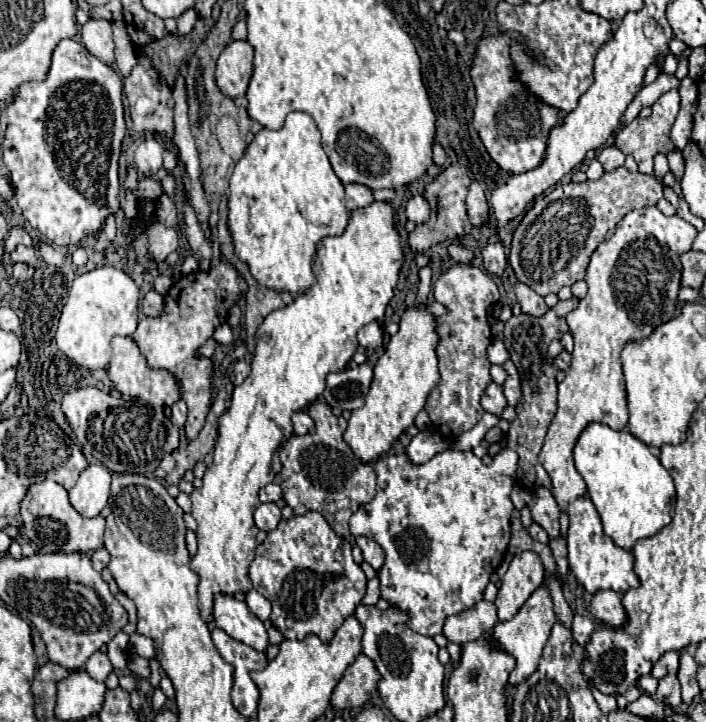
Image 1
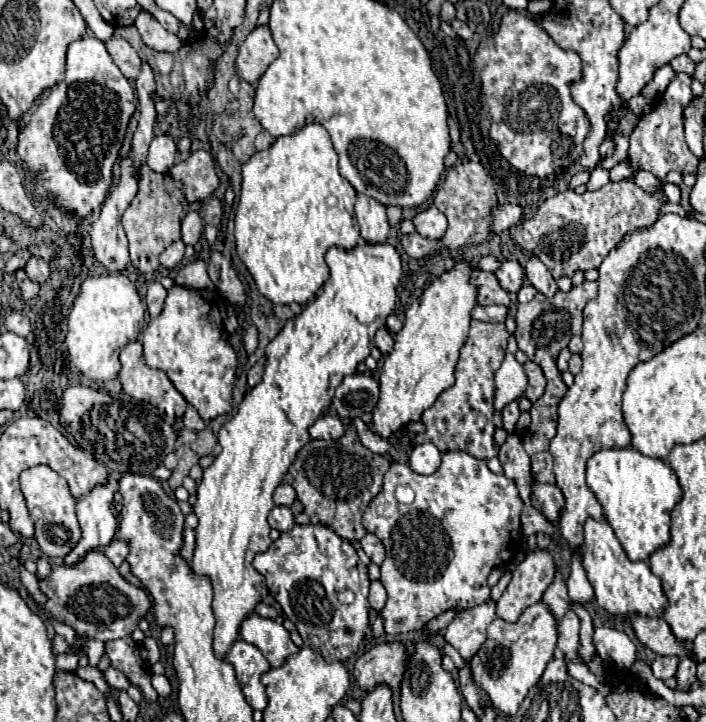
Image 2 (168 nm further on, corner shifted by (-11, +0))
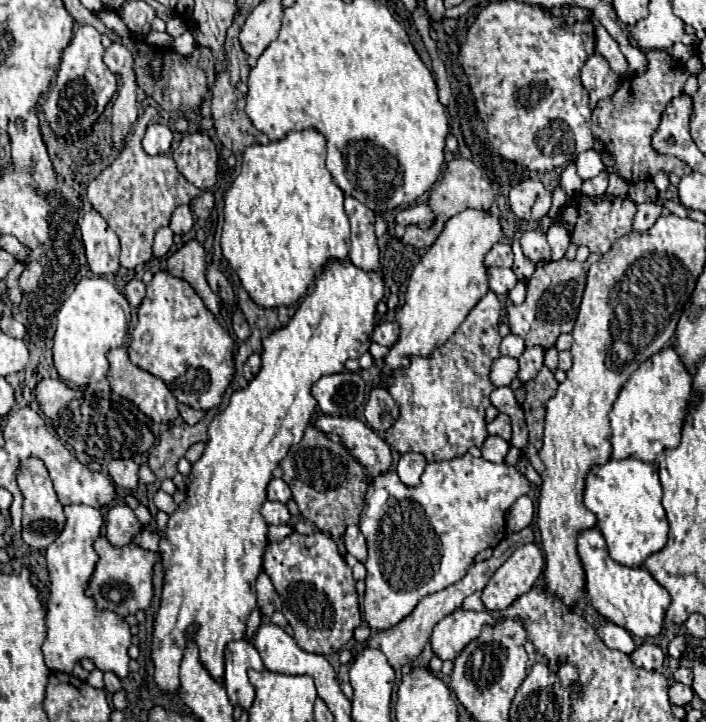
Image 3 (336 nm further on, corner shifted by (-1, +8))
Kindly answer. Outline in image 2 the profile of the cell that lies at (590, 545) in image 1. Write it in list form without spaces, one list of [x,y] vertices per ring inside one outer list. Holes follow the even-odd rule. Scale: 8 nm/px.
[[[588,518],[584,524],[584,558],[582,558],[586,576],[594,588],[596,602],[606,608],[610,614],[628,616],[638,612],[642,616],[662,616],[666,608],[666,596],[660,586],[660,578],[652,574],[646,562],[634,562],[626,556],[620,546],[612,526],[606,520]]]

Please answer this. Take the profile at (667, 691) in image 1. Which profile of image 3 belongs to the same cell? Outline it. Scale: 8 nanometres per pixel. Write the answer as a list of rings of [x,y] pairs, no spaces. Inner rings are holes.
[[[676,634],[676,638],[668,644],[668,652],[670,652],[670,656],[680,658],[684,650],[686,650],[686,636],[684,634]]]

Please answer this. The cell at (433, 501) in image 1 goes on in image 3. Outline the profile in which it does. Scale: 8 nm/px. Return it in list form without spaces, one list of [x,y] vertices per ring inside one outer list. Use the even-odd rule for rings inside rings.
[[[472,454],[428,464],[418,488],[404,486],[394,470],[378,476],[368,486],[366,506],[360,516],[360,530],[368,542],[368,560],[364,564],[368,576],[362,602],[368,626],[372,630],[396,626],[424,596],[458,582],[474,564],[478,552],[496,546],[504,538],[506,512],[528,490],[530,482],[514,466],[492,464]],[[382,490],[388,492],[386,510],[384,502],[378,502]],[[430,526],[442,548],[434,548]]]

